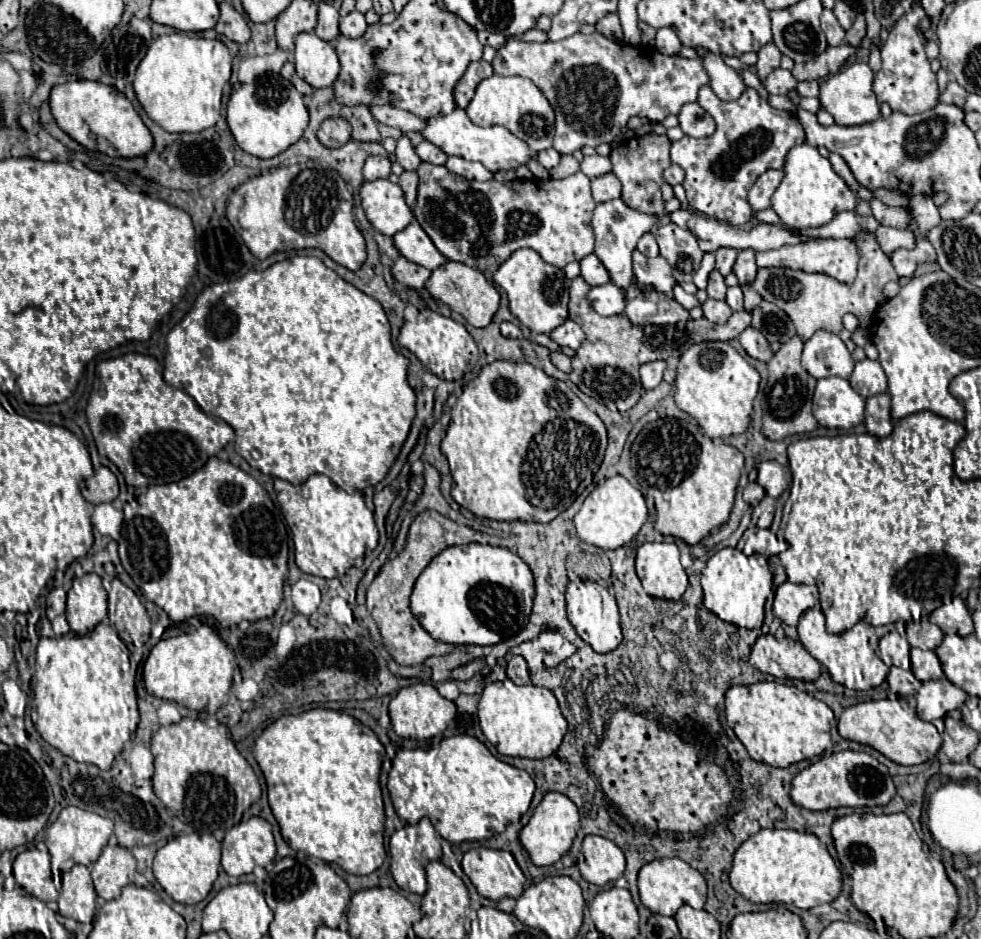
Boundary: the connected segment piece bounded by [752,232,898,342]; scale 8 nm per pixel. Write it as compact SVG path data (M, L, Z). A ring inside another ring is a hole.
M872 232L860 234L856 242L860 246L858 250L860 260L856 282L850 286L832 282L832 278L826 274L808 274L808 272L800 272L792 268L758 268L752 288L762 296L762 300L774 302L778 308L782 308L788 314L802 342L806 342L818 330L840 334L840 330L844 328L842 316L848 312L852 312L860 320L860 326L868 326L874 312L884 302L884 296L882 296L884 284L898 280L898 274L894 272L890 256L882 252Z

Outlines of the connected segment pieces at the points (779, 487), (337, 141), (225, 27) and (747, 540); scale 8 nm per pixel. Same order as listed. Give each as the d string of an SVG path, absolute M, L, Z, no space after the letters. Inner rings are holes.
M762 462L758 466L758 484L766 490L768 496L778 498L788 484L784 476L784 468L778 462Z
M328 118L318 130L318 140L326 148L340 148L350 140L350 124L344 118Z
M220 4L220 20L216 24L216 32L224 34L228 40L244 44L250 40L250 28L242 14L234 10L232 4Z
M753 526L745 531L743 541L741 540L737 546L747 556L758 553L770 557L782 551L777 540L777 536L770 529Z

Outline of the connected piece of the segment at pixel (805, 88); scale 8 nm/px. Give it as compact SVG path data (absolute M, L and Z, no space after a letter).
M810 80L810 82L798 82L796 92L798 92L800 96L818 96L820 86L818 86L816 80Z

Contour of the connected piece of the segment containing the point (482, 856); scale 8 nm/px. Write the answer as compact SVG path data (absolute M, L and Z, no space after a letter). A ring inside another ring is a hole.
M474 848L462 858L462 870L476 886L478 894L494 902L512 896L518 898L524 890L524 874L514 856L506 850Z

